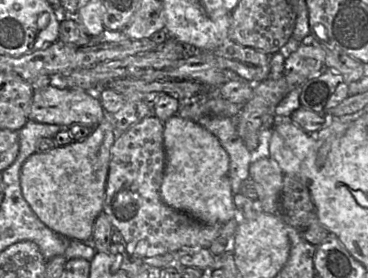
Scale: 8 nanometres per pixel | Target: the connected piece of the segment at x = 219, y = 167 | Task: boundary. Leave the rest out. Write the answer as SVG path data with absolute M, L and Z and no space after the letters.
M174 115L164 122L162 201L207 224L224 224L238 215L229 178L229 156L218 138L196 122Z

